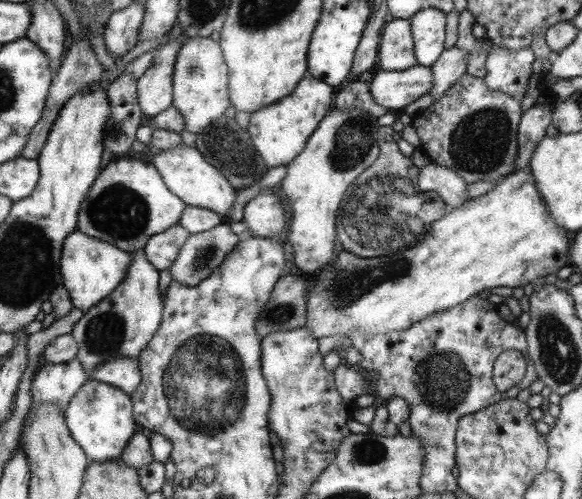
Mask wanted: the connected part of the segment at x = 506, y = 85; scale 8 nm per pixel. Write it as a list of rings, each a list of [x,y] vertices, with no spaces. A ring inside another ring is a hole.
[[[530,46],[522,50],[492,48],[486,55],[486,84],[491,89],[520,100],[533,73],[533,62],[536,60],[534,51]]]

